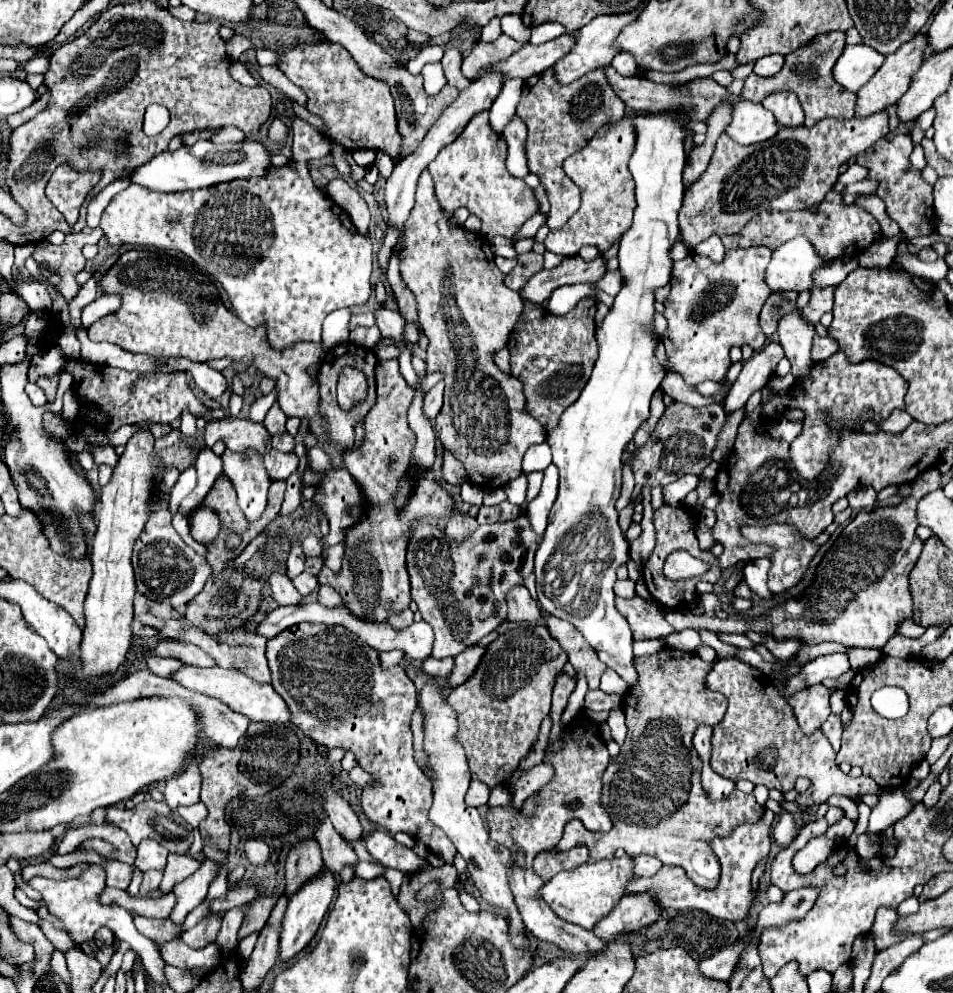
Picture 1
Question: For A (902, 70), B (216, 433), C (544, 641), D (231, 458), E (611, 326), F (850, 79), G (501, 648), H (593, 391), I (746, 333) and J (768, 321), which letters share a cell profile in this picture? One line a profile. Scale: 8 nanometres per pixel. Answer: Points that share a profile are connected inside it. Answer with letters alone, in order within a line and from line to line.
A
B
C G
D
E H
F
I
J

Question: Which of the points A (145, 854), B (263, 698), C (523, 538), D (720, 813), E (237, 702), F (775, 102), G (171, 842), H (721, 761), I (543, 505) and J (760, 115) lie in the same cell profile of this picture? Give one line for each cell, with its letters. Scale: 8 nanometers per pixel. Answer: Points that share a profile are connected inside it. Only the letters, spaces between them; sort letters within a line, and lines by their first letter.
A
B E
C
D
F
G
H
I
J

